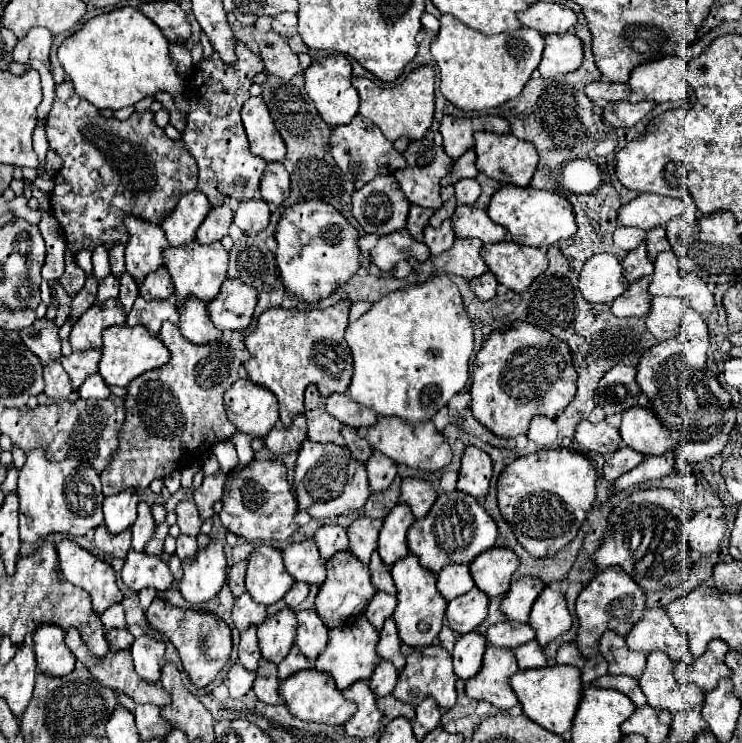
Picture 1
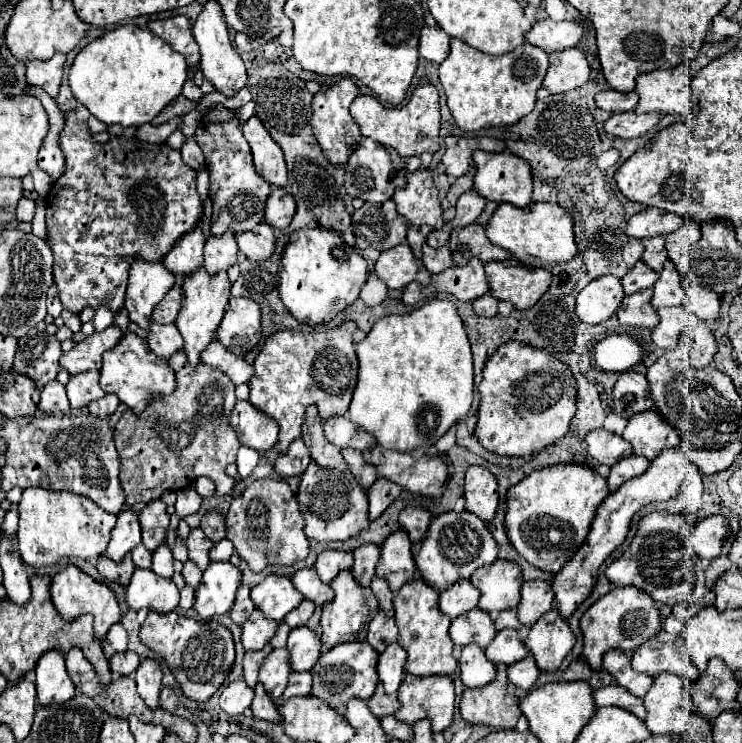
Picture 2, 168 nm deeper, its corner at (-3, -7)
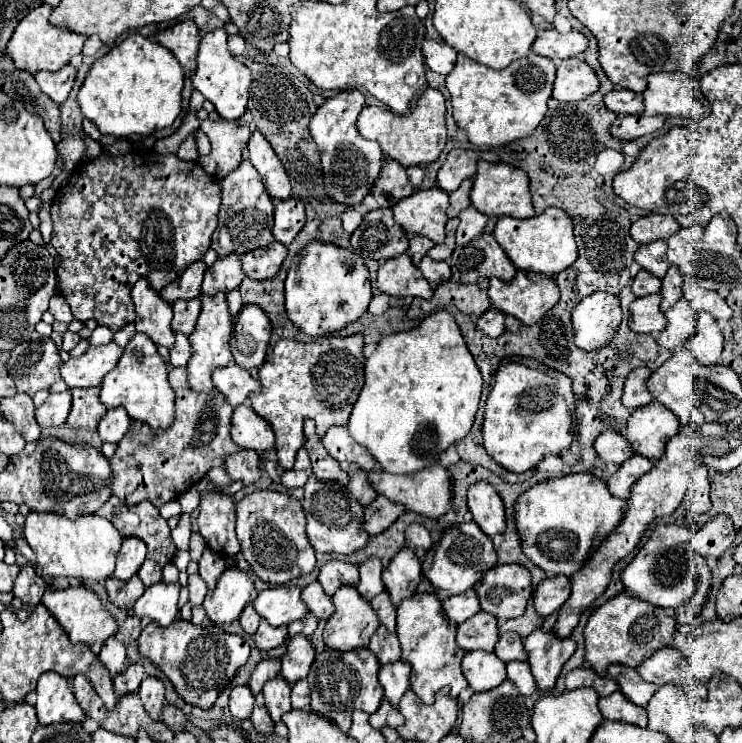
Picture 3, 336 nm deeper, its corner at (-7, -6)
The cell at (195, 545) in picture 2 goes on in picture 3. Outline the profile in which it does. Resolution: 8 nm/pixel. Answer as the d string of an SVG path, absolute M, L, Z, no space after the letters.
M205 546L201 560L199 560L199 574L207 582L209 588L215 588L215 582L223 570L225 570L223 554L213 554L213 550L209 550L209 546Z

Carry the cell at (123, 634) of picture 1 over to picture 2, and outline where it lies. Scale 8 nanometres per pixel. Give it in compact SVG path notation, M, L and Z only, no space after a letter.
M125 651L125 653L115 653L115 655L109 659L109 665L111 665L113 677L127 677L127 675L131 675L133 671L137 671L137 667L139 667L139 655L133 655L133 653L129 653L129 651Z

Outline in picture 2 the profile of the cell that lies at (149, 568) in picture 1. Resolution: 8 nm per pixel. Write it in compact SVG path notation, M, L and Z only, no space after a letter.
M135 569L131 583L127 587L127 605L135 611L145 607L145 609L157 611L157 613L171 613L179 605L179 589L171 579L163 579L163 577L155 575L153 571L147 571L147 569Z

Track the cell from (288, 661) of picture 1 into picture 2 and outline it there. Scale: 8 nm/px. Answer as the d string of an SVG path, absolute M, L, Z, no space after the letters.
M293 671L289 675L289 685L283 693L283 699L291 699L291 697L305 697L311 691L311 673L297 673Z

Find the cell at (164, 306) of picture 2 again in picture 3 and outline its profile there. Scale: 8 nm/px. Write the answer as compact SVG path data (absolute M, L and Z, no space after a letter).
M191 298L191 302L175 302L173 306L173 320L171 320L171 328L175 332L183 332L183 334L191 334L197 322L197 316L201 312L201 302L199 298Z

